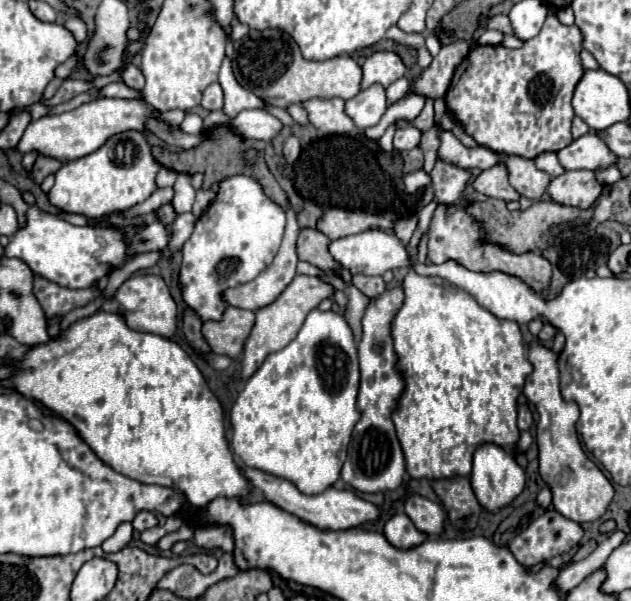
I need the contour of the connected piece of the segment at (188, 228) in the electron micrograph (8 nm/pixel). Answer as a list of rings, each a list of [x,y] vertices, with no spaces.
[[[184,213],[180,215],[168,229],[174,233],[172,239],[170,239],[170,249],[172,251],[180,251],[180,247],[184,245],[184,241],[192,235],[194,231],[194,225],[196,225],[196,215],[194,213]]]

